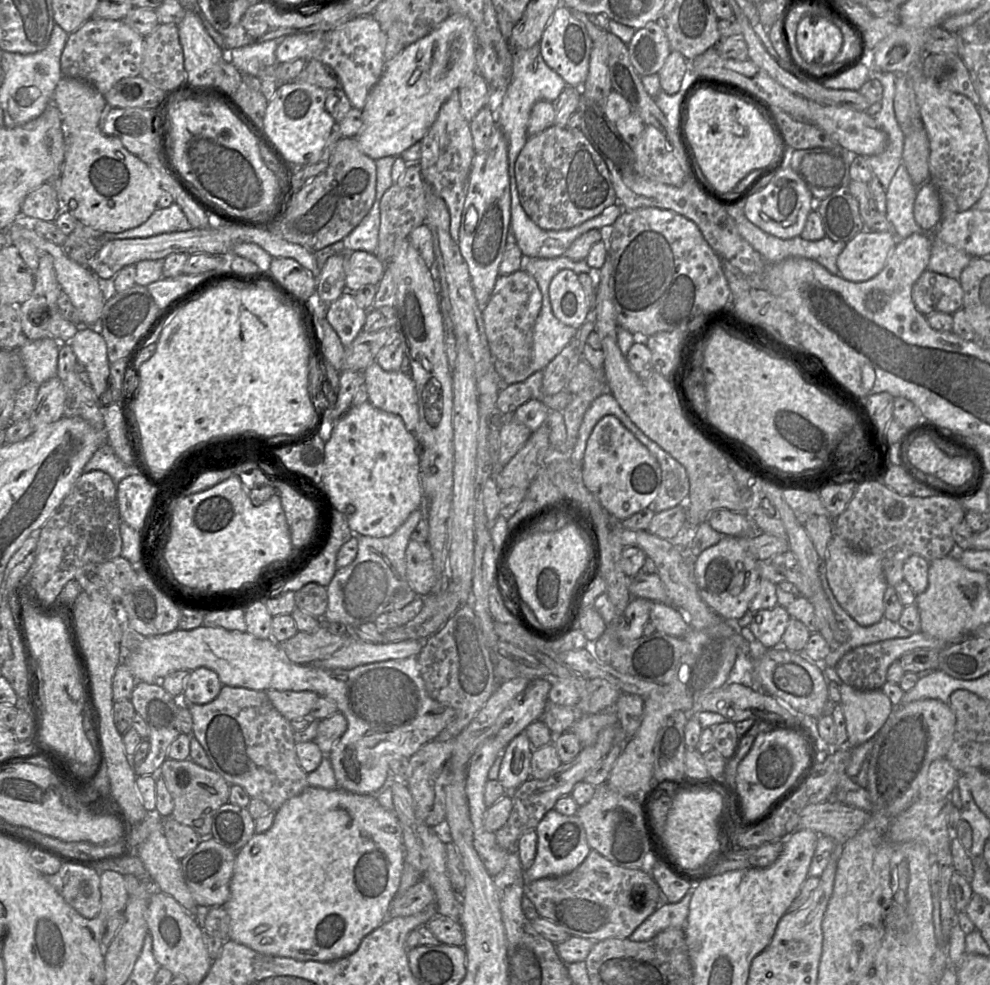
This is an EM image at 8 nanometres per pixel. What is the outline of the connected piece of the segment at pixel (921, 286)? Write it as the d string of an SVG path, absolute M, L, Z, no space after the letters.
M925 270L912 287L912 299L923 315L953 314L962 308L963 290L957 279Z

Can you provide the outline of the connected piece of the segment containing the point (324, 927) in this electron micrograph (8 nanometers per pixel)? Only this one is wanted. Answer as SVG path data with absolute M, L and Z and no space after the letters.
M308 786L303 792L299 795L292 797L287 800L276 812L272 826L263 833L255 833L253 837L243 846L237 853L236 859L234 863L233 875L230 881L230 895L228 901L223 905L226 908L226 911L230 918L230 939L234 940L240 944L243 944L261 954L278 956L278 957L287 957L293 958L300 961L333 961L340 958L343 958L354 951L357 950L360 945L362 939L368 935L371 931L380 926L387 919L387 911L389 907L389 903L394 898L399 885L401 874L404 865L403 858L403 841L402 841L402 831L401 825L399 823L399 819L396 816L394 810L390 811L383 808L377 798L376 795L371 794L356 794L341 788L337 788L334 790L328 790L319 787Z

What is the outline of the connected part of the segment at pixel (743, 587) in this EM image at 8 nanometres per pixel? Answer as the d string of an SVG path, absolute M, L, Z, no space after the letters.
M723 536L715 545L705 549L694 564L694 579L702 600L725 620L739 620L749 610L749 605L759 589L758 561L749 551L749 538Z

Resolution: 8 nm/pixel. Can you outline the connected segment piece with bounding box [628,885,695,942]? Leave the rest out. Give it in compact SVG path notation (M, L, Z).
M691 885L686 895L677 903L668 903L663 898L658 908L634 930L628 939L635 942L643 942L650 940L667 928L684 930L694 889L695 887Z

